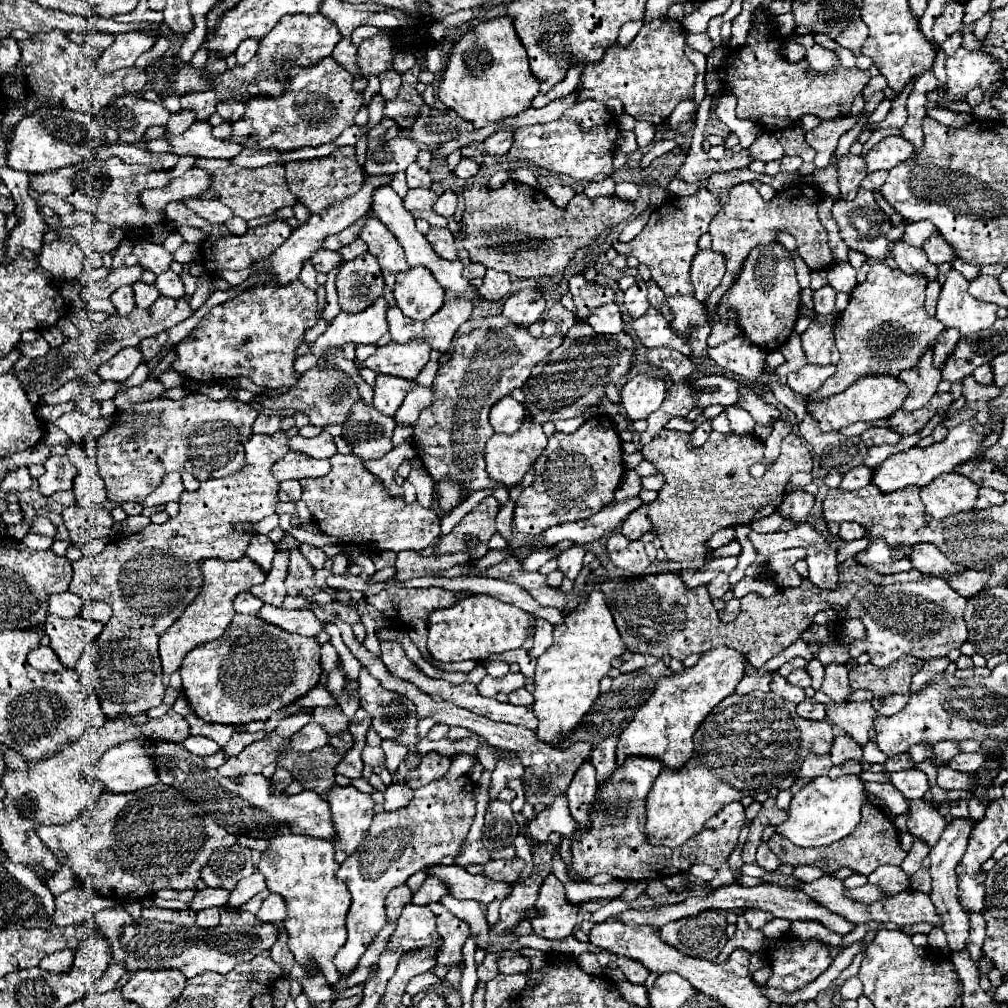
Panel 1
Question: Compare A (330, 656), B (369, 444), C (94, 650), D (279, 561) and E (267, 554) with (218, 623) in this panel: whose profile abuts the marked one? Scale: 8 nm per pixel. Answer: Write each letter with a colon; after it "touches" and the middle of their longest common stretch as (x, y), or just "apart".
A: apart
B: apart
C: touches (187, 606)
D: touches (260, 583)
E: touches (256, 564)

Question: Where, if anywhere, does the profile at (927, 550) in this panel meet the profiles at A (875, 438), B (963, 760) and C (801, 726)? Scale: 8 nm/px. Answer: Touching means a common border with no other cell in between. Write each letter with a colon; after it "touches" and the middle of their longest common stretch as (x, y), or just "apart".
A: apart
B: apart
C: apart

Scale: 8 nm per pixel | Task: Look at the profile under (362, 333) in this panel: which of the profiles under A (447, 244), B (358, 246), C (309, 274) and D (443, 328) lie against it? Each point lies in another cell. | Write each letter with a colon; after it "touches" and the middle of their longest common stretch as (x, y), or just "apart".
A: apart
B: apart
C: apart
D: touches (386, 320)

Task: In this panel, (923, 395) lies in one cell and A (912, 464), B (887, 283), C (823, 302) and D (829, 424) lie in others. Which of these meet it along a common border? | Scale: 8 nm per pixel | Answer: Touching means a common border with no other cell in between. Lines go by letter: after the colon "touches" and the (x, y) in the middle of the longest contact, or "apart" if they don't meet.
A: apart
B: touches (916, 363)
C: apart
D: touches (908, 390)

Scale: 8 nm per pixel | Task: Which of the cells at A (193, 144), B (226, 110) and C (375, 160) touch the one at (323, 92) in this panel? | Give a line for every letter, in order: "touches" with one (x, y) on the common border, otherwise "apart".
A: touches (235, 142)
B: touches (242, 115)
C: apart

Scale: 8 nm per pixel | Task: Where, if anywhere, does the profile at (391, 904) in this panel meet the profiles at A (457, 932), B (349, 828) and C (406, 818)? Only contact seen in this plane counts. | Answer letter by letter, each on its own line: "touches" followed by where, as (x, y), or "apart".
A: apart
B: apart
C: touches (386, 897)

